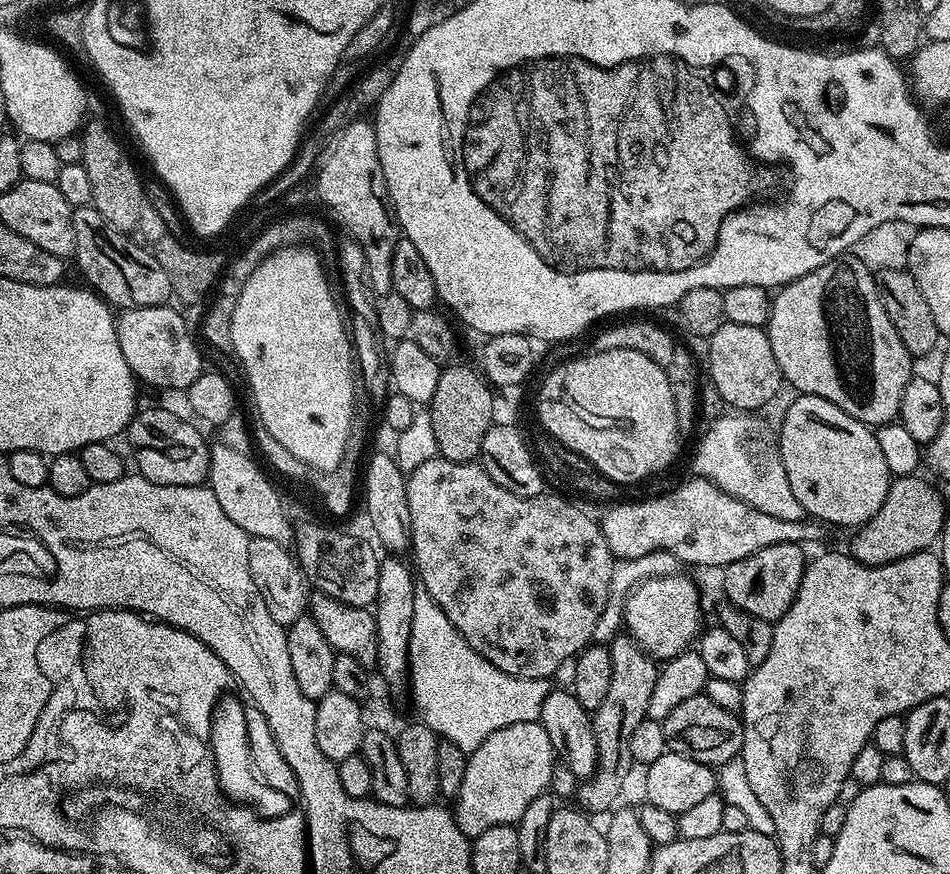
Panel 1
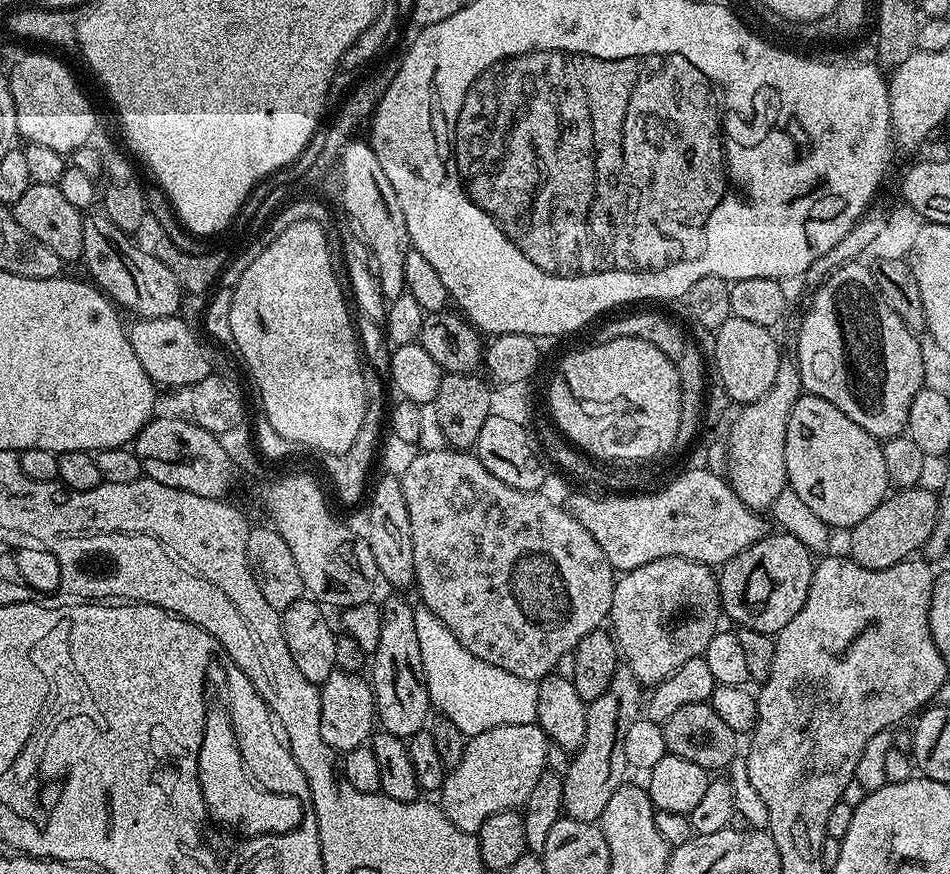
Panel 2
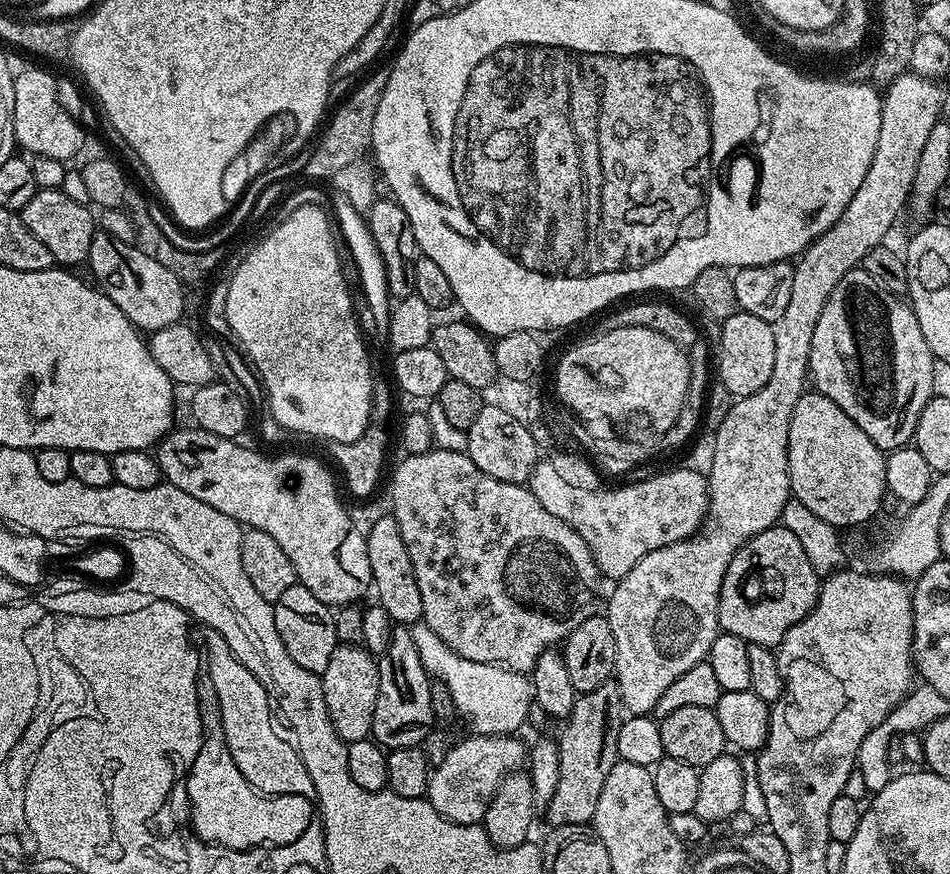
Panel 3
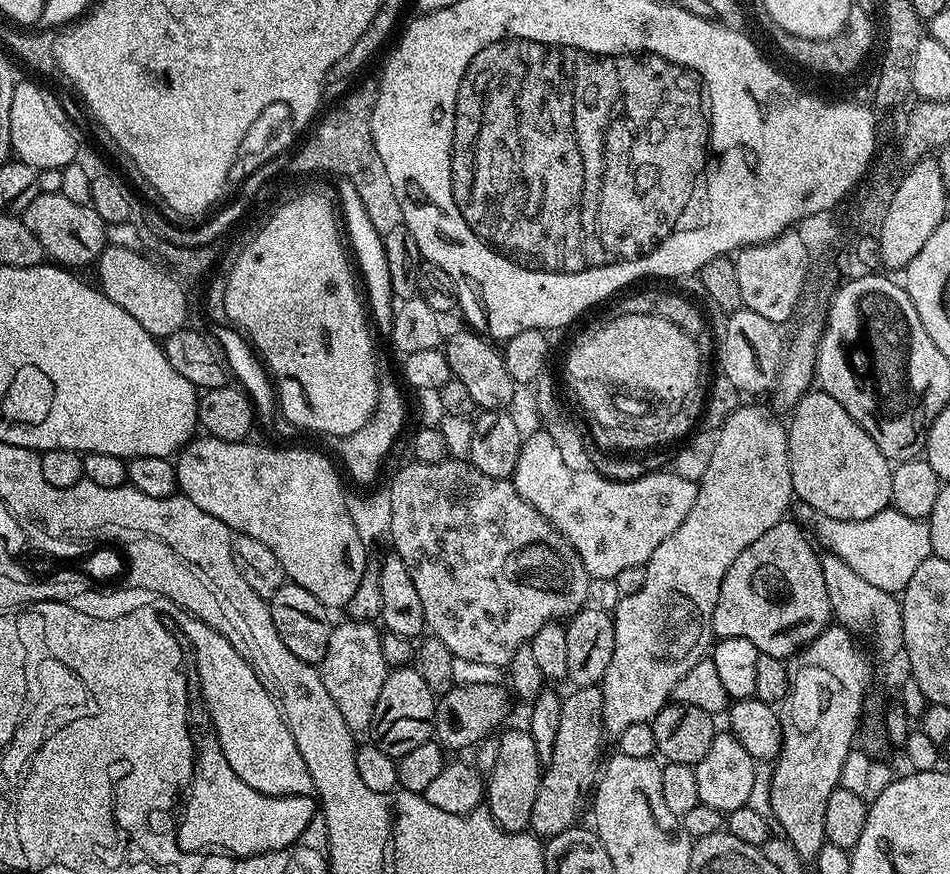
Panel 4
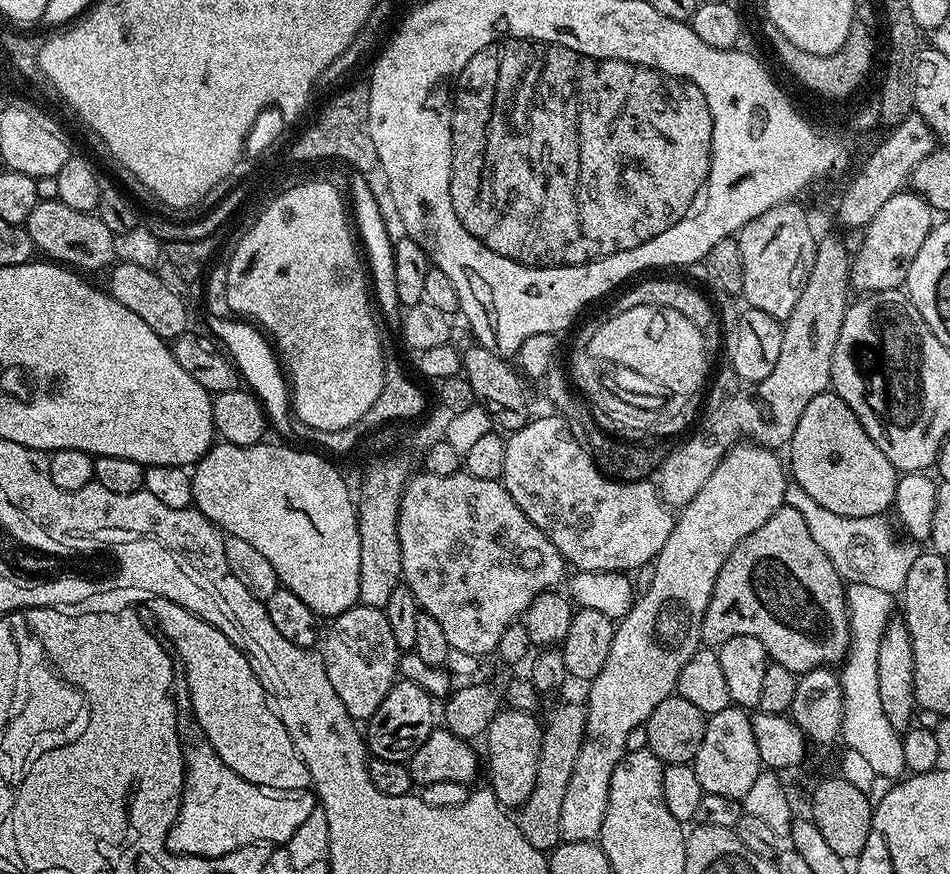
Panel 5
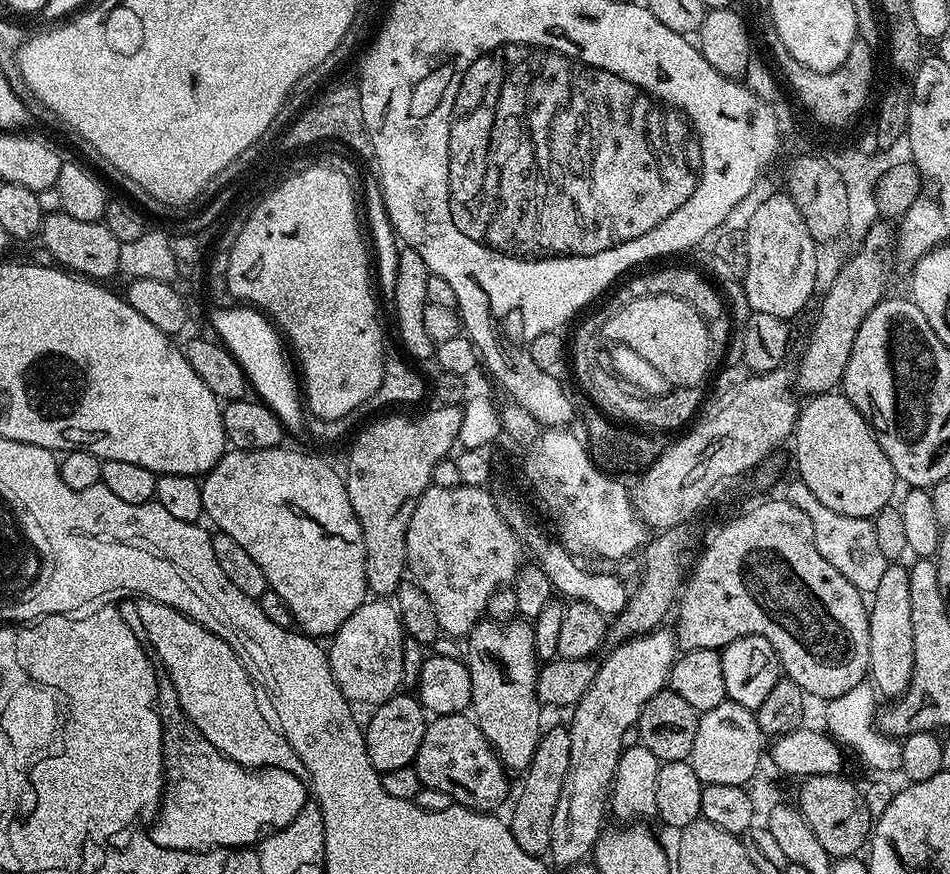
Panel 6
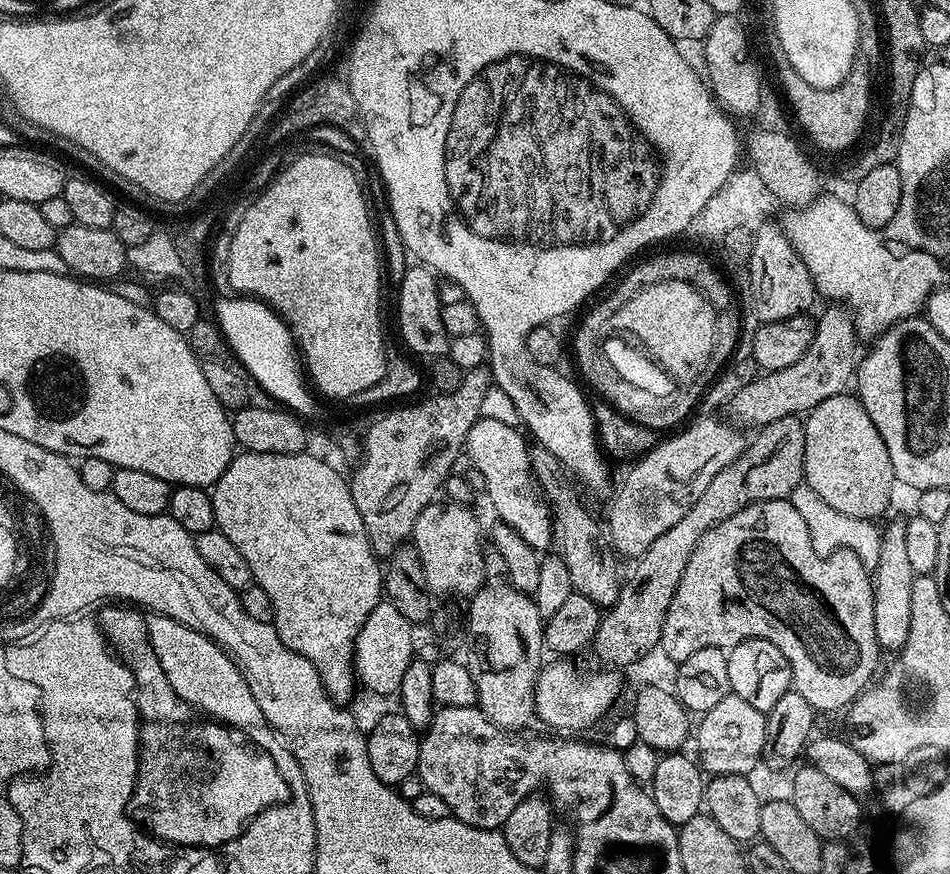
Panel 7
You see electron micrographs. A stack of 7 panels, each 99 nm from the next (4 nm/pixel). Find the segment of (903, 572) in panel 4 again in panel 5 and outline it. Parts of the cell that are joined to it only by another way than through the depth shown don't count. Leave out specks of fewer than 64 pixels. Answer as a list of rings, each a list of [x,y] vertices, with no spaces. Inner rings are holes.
[[[795,482],[789,483],[784,492],[784,503],[787,507],[798,510],[798,514],[802,514],[814,542],[818,542],[822,554],[830,558],[834,570],[848,584],[875,586],[878,590],[893,594],[903,593],[906,574],[910,574],[910,566],[914,566],[918,548],[911,539],[896,540],[883,515],[850,518],[834,514],[834,510],[818,506],[818,502],[814,502],[814,498],[810,498],[810,494],[806,494],[806,490],[802,490],[802,486]]]

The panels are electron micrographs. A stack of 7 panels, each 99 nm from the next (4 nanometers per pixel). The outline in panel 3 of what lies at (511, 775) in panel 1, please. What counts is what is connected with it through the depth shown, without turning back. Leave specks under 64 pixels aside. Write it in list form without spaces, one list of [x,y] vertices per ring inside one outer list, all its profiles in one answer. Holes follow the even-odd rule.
[[[468,734],[465,740],[456,740],[446,758],[431,769],[426,798],[450,822],[479,825],[486,810],[500,789],[504,777],[521,771],[526,764],[526,744],[510,736],[478,736]]]

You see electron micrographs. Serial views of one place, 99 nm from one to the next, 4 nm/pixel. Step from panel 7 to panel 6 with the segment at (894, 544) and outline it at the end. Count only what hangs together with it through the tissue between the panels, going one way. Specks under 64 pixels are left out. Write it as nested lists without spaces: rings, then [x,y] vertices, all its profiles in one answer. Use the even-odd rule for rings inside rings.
[[[889,563],[878,586],[870,594],[868,604],[870,626],[870,658],[868,671],[871,683],[881,697],[899,698],[910,686],[914,674],[914,626],[910,619],[910,574],[905,565]]]

